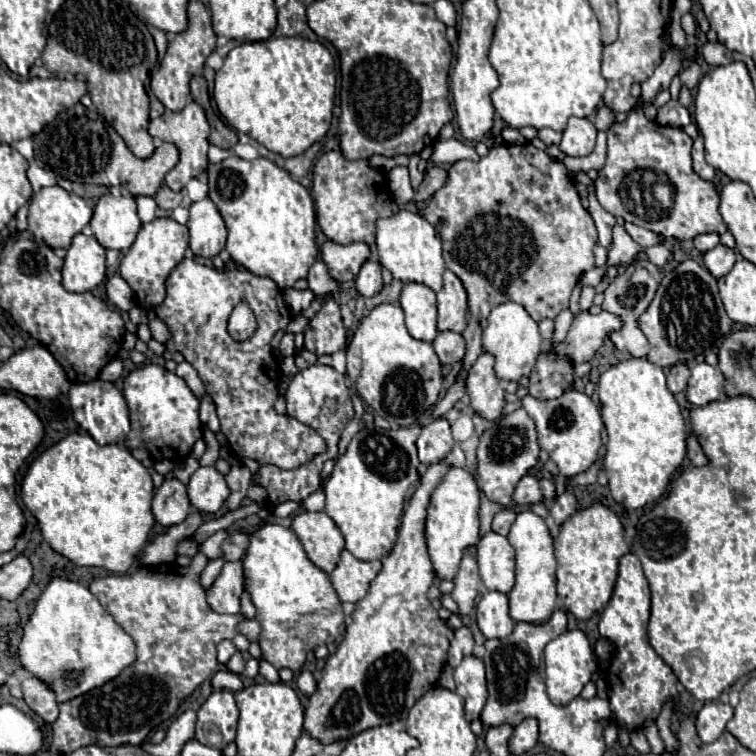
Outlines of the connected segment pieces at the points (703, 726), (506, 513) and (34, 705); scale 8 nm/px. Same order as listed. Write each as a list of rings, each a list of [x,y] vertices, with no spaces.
[[[714,702],[706,704],[698,716],[696,716],[696,732],[702,742],[716,742],[720,734],[726,730],[728,720],[734,716],[734,710],[730,704]]]
[[[500,510],[496,516],[494,516],[494,522],[492,522],[492,530],[494,532],[498,532],[498,534],[502,534],[502,536],[506,536],[508,534],[508,530],[510,530],[510,526],[512,526],[512,522],[514,522],[514,518],[516,518],[516,512],[512,512],[512,510]]]
[[[26,678],[22,682],[22,692],[24,692],[24,700],[26,704],[44,720],[44,722],[54,722],[58,718],[58,702],[56,702],[56,694],[54,690],[50,690],[50,686],[46,686],[46,682],[42,682],[40,678]]]

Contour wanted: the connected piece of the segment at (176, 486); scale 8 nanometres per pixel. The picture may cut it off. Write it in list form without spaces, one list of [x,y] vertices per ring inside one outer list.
[[[166,478],[154,494],[152,512],[156,522],[162,526],[174,526],[182,522],[190,512],[190,498],[186,486],[178,478]]]

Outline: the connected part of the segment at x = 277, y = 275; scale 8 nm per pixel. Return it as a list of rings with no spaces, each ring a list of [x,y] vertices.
[[[230,156],[218,164],[210,164],[208,178],[210,178],[210,198],[228,226],[226,250],[230,252],[232,260],[242,264],[246,270],[250,270],[256,276],[274,280],[280,290],[292,288],[300,278],[306,278],[310,266],[318,258],[316,232],[314,232],[316,208],[308,188],[304,188],[284,168],[278,168],[268,158],[256,158],[248,162],[238,156]]]

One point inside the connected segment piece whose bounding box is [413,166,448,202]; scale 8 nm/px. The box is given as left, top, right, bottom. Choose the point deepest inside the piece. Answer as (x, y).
(435, 177)

